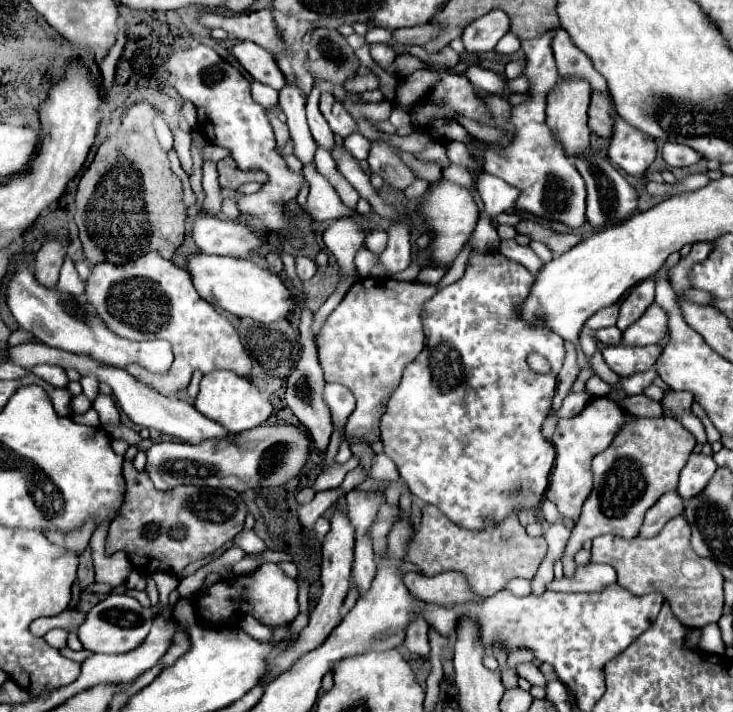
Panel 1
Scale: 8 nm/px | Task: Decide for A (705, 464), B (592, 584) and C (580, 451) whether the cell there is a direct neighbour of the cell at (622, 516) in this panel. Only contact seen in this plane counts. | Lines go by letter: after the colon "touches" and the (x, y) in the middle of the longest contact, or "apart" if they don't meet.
A: touches (680, 471)
B: touches (572, 575)
C: touches (591, 462)

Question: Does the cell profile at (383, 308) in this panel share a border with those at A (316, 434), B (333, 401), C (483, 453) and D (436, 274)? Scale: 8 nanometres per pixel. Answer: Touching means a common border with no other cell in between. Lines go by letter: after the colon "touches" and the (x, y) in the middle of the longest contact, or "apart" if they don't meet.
A: touches (319, 361)
B: touches (350, 392)
C: touches (408, 363)
D: touches (425, 282)

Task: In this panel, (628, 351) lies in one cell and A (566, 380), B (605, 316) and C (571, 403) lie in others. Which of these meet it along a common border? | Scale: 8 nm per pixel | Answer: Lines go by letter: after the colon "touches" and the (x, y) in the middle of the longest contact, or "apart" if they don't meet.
A: apart
B: apart
C: apart

